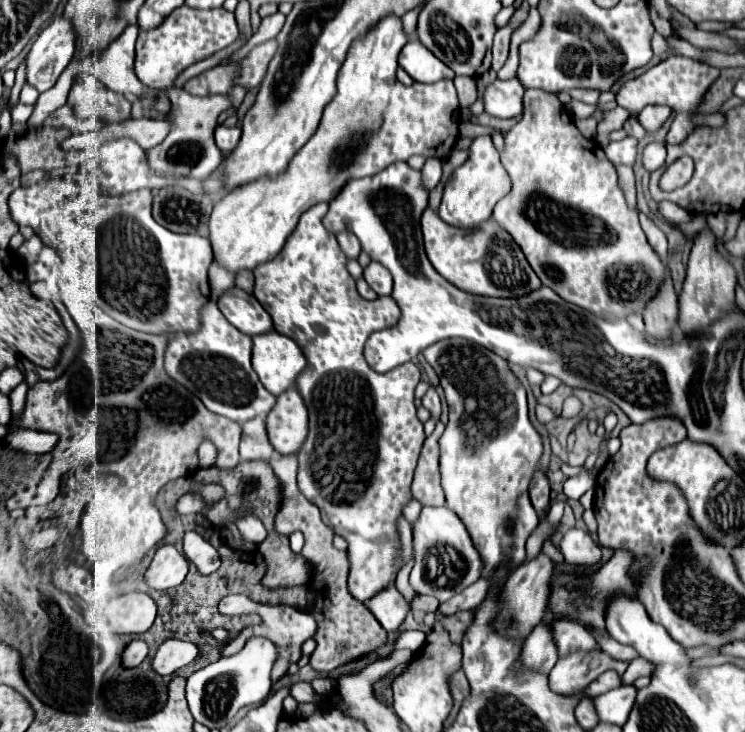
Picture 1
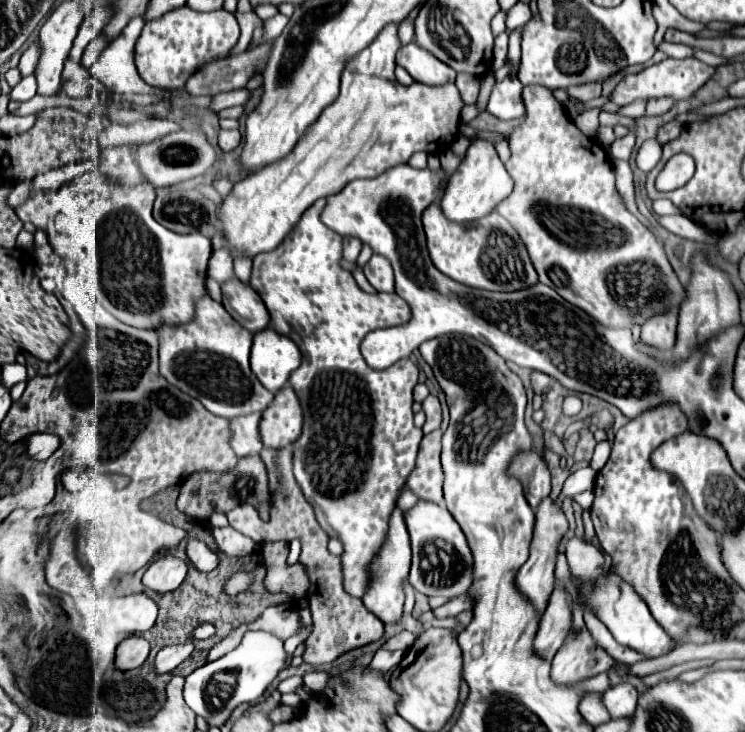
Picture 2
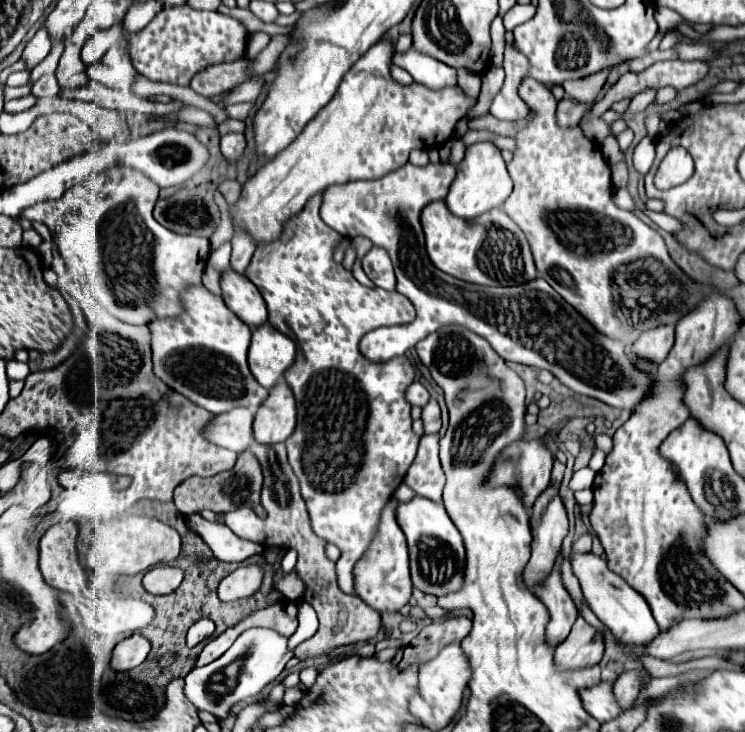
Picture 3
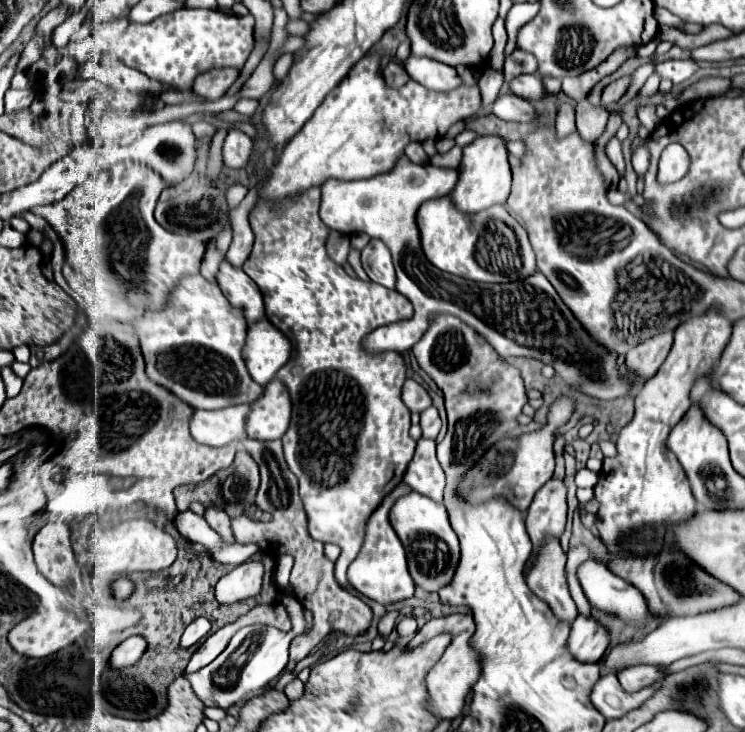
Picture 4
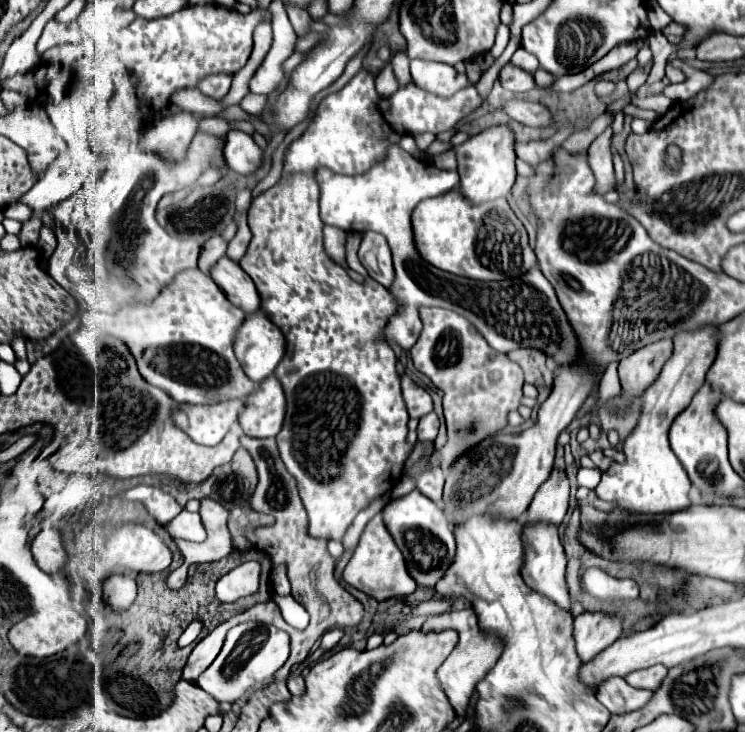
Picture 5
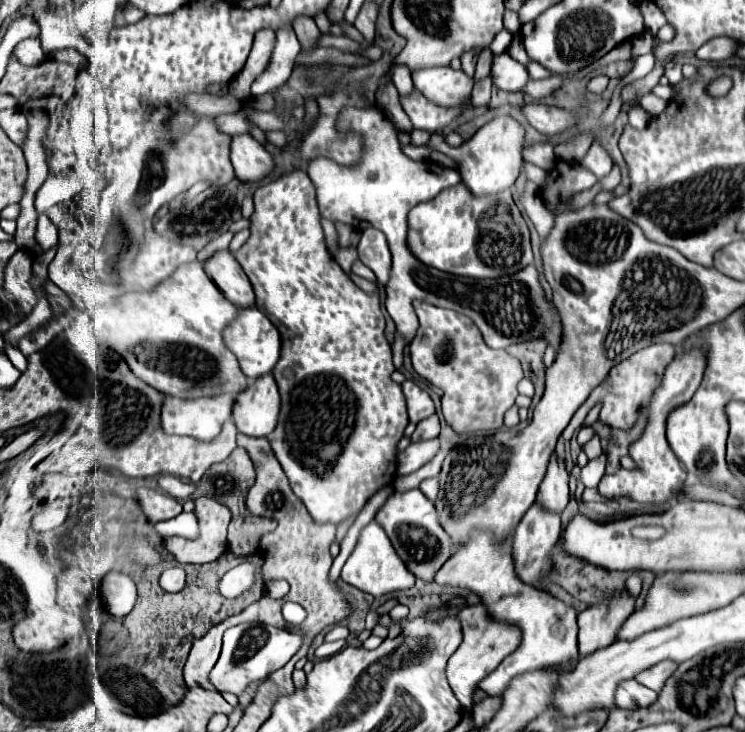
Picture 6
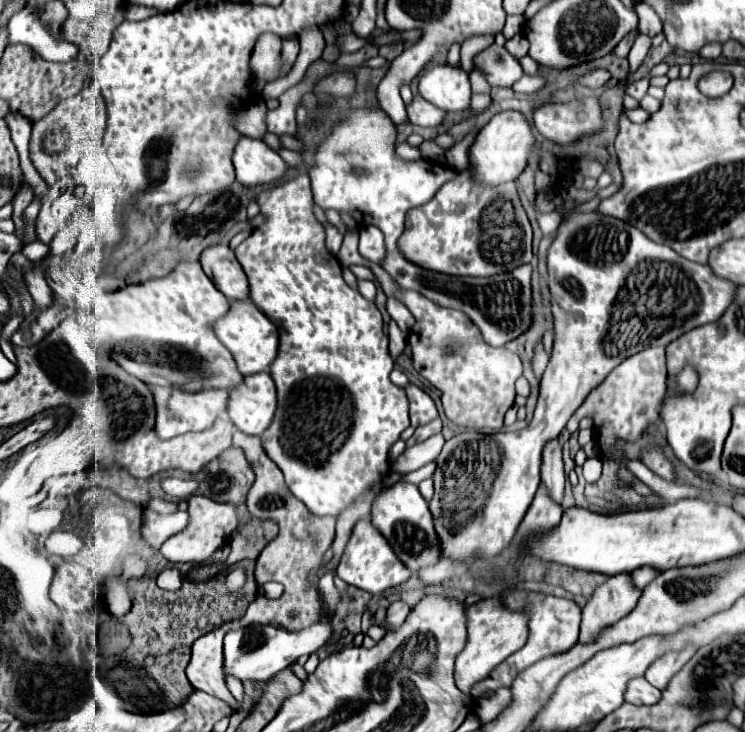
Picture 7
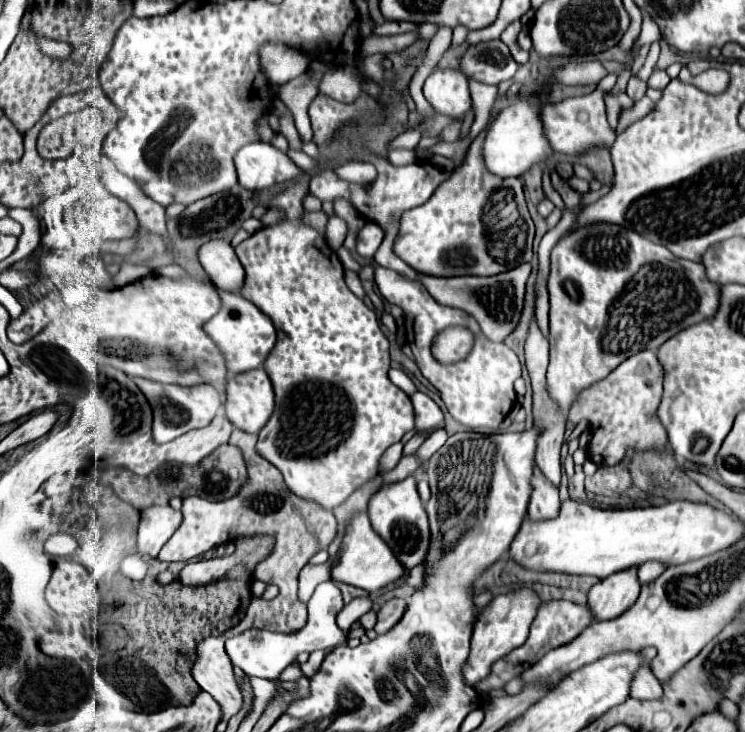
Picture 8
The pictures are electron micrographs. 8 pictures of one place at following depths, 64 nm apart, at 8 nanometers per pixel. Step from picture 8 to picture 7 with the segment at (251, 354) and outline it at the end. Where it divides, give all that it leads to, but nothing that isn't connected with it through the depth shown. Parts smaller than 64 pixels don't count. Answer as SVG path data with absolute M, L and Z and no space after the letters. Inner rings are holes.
M250 300L230 304L228 316L224 316L220 322L216 322L216 336L232 352L242 376L266 372L278 354L276 326Z

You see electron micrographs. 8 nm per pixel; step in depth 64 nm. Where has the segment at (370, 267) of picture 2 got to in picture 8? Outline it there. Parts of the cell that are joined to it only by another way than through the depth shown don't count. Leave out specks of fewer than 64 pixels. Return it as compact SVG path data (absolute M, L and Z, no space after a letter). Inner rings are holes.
M366 224L360 232L358 232L358 240L356 240L356 250L360 256L370 256L374 258L376 250L380 248L384 238L384 232L378 224Z

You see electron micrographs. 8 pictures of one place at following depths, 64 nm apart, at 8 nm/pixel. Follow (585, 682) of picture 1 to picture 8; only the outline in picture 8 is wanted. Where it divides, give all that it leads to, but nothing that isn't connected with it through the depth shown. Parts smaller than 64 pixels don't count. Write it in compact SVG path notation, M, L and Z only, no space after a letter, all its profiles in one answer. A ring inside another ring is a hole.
M628 568L628 572L616 572L598 584L594 584L588 592L588 608L592 612L592 622L614 620L624 614L638 598L640 582L636 580L636 570Z

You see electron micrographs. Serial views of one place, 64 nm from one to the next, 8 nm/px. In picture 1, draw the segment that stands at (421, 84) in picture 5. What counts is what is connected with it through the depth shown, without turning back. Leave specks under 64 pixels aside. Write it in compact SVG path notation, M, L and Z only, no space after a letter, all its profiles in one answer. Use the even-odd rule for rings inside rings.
M410 40L400 56L398 56L400 68L404 68L416 82L438 82L444 78L454 78L454 72L442 64L420 40Z

